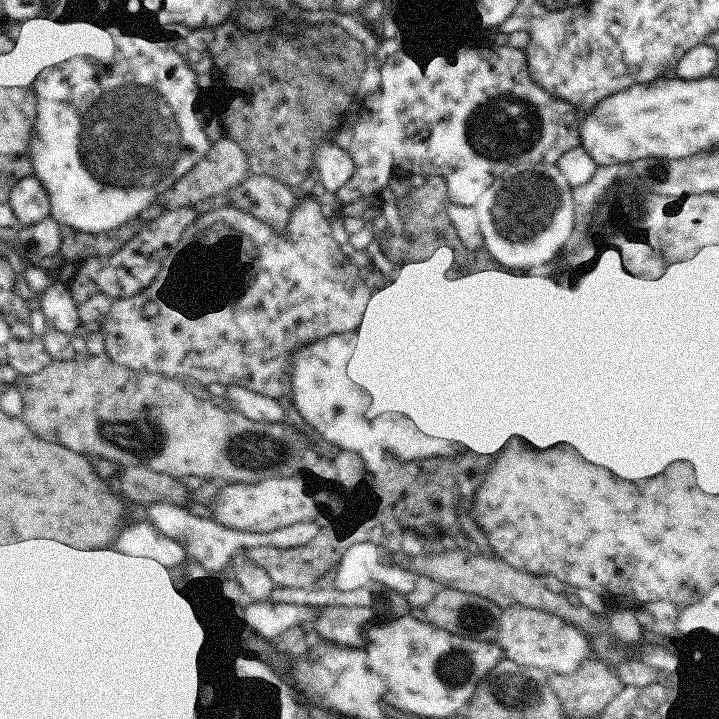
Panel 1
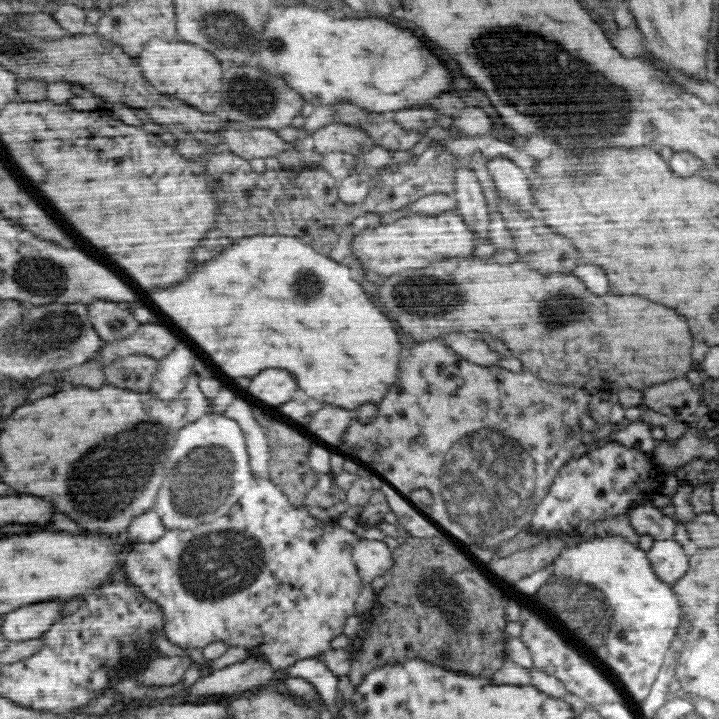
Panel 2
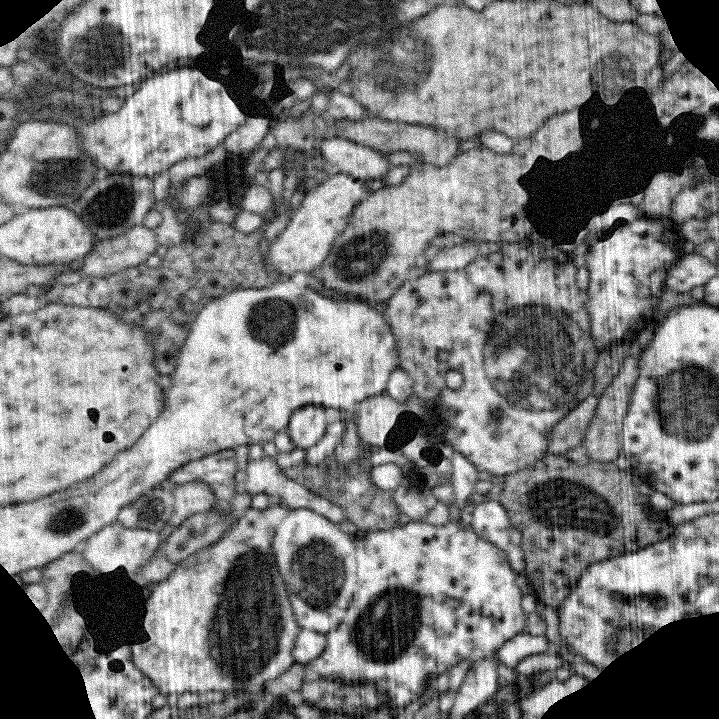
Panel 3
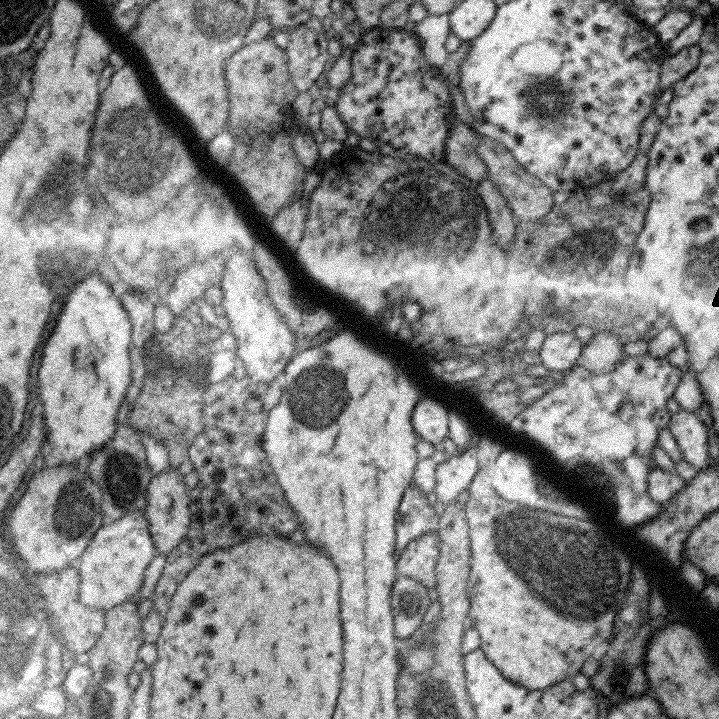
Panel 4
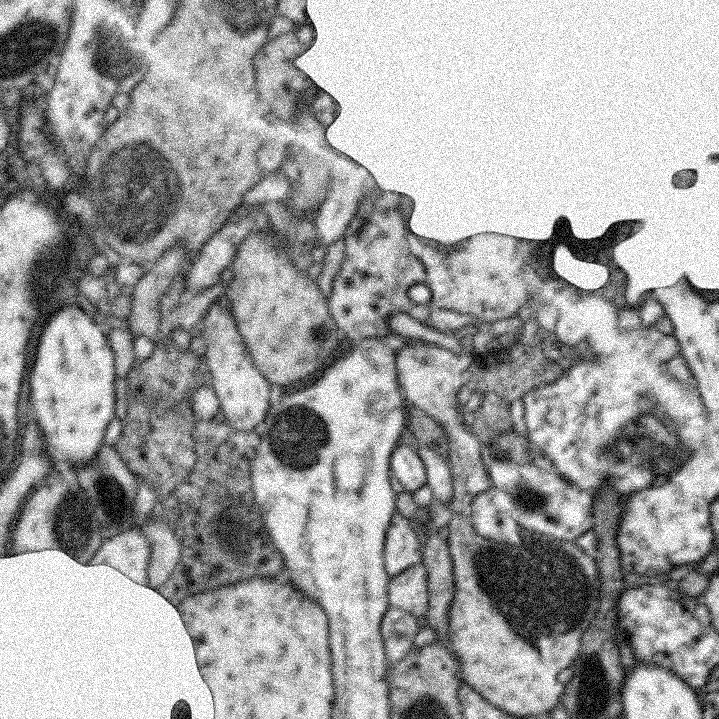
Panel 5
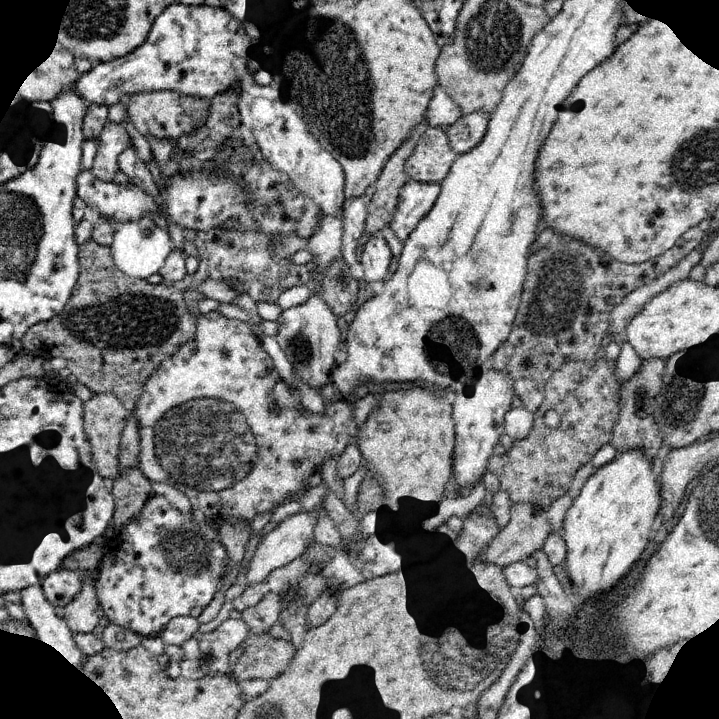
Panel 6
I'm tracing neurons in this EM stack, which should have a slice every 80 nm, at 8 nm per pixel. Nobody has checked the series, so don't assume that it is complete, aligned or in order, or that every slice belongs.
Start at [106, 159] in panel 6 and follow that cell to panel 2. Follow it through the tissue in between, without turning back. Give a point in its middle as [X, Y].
[253, 673]

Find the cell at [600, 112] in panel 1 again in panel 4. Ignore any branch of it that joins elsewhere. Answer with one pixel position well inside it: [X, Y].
[700, 683]

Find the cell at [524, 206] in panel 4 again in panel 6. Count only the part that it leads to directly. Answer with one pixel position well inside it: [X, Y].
[104, 417]

